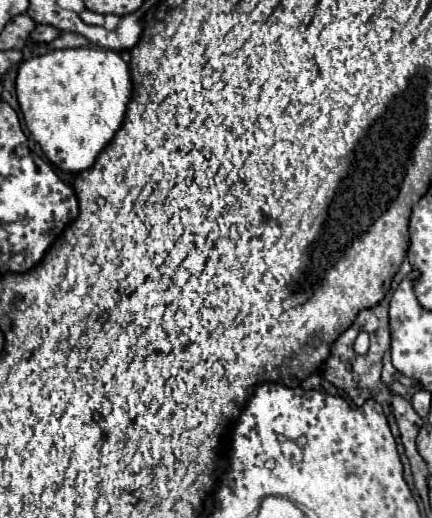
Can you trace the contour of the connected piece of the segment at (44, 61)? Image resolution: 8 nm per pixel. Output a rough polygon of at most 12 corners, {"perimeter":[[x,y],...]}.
{"perimeter":[[98,47],[22,61],[16,95],[50,163],[80,173],[120,129],[128,63]]}

